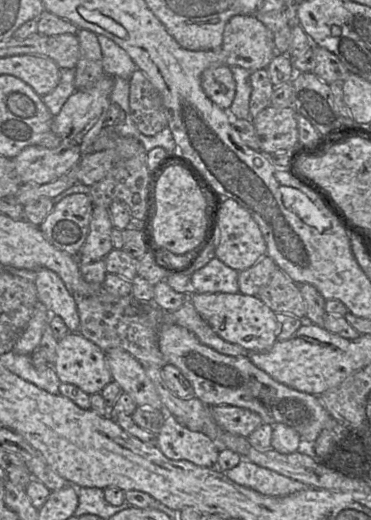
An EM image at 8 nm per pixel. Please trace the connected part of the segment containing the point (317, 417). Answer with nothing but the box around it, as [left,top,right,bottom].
[158,325,331,442]

